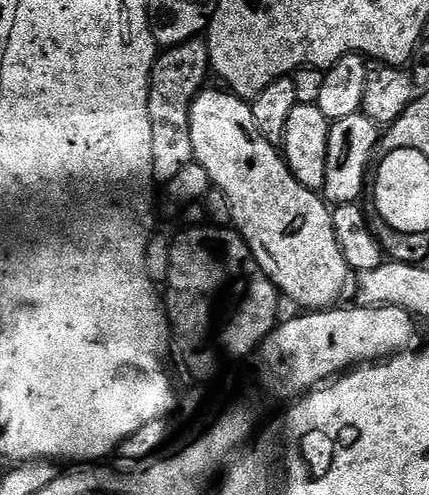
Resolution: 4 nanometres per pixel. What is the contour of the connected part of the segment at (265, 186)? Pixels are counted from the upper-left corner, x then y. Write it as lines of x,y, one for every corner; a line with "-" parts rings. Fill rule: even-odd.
202,89
191,105
191,142
195,162
207,169
210,184
227,197
232,222
238,223
241,238
278,292
294,299
301,309
332,308
340,300
337,298
344,293
345,286
348,283
350,286
351,272
335,233
330,204
318,192
295,181
284,154
267,141
259,125
255,125
252,106
232,91
220,90

